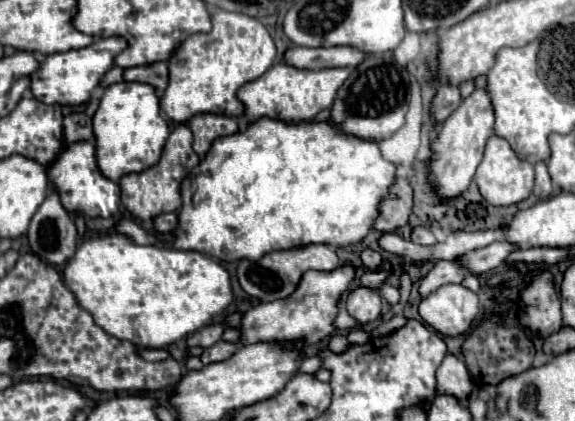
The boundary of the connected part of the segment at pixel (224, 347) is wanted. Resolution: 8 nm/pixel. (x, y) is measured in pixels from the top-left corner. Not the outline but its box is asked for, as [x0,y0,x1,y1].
[200,341,238,365]

